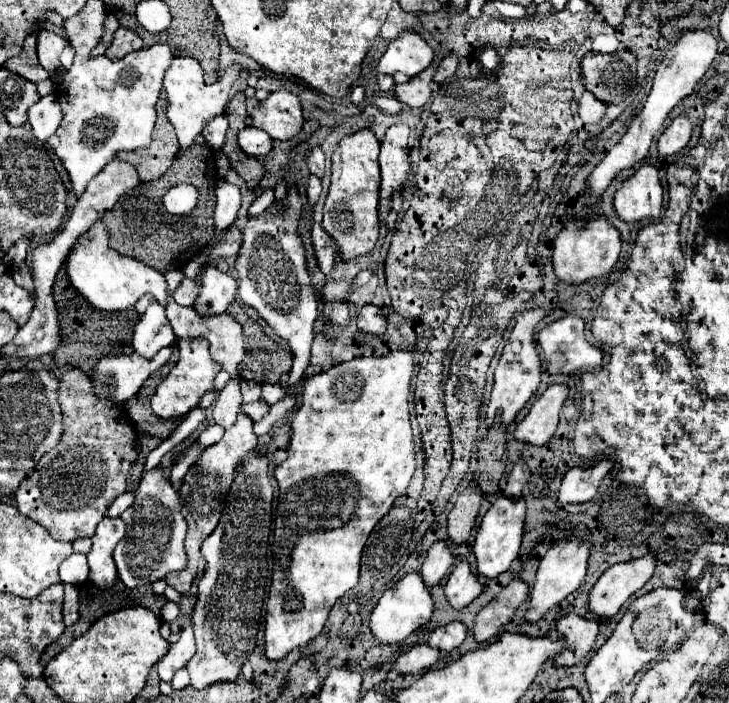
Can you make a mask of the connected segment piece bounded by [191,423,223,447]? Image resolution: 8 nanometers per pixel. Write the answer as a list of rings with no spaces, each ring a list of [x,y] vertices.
[[[209,425],[191,445],[199,445],[199,447],[209,447],[209,445],[213,445],[213,443],[217,443],[219,439],[223,437],[223,427],[219,427],[219,425]]]

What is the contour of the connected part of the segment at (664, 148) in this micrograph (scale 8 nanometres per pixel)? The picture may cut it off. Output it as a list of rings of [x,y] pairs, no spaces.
[[[685,115],[675,117],[657,141],[659,155],[661,157],[671,157],[671,155],[679,153],[689,143],[689,139],[691,139],[691,121]]]

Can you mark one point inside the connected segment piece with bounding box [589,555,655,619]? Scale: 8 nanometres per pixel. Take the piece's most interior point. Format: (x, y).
(619, 582)

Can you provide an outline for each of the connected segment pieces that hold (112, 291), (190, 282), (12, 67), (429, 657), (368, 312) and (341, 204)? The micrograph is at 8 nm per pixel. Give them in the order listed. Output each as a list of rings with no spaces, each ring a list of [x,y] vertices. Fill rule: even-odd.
[[[95,221],[85,235],[77,237],[77,243],[71,247],[67,255],[67,277],[69,283],[81,291],[81,295],[101,311],[121,311],[121,309],[133,309],[139,297],[145,293],[151,293],[157,297],[159,303],[169,303],[167,293],[167,281],[165,277],[155,271],[153,267],[147,267],[139,259],[121,255],[109,247],[109,231],[105,221]]]
[[[203,269],[195,277],[183,275],[183,281],[179,283],[179,287],[173,293],[173,299],[179,305],[193,305],[195,303],[195,299],[199,297],[199,289],[201,289],[201,275],[203,275]]]
[[[39,29],[29,31],[23,51],[5,63],[5,67],[9,71],[13,71],[33,83],[45,81],[45,69],[39,65],[39,59],[37,59],[37,35],[39,35]]]
[[[425,643],[413,645],[407,653],[399,655],[399,659],[393,663],[389,671],[389,679],[395,679],[399,675],[417,675],[423,669],[435,665],[437,657],[439,657],[439,651],[433,647],[427,647]]]
[[[365,305],[361,311],[359,311],[359,317],[357,317],[357,325],[361,331],[365,333],[375,333],[375,335],[383,335],[387,331],[387,319],[383,315],[383,307],[379,305]]]
[[[371,129],[343,137],[331,157],[331,187],[323,205],[323,229],[335,239],[343,261],[365,255],[375,247],[379,235],[379,141]]]

